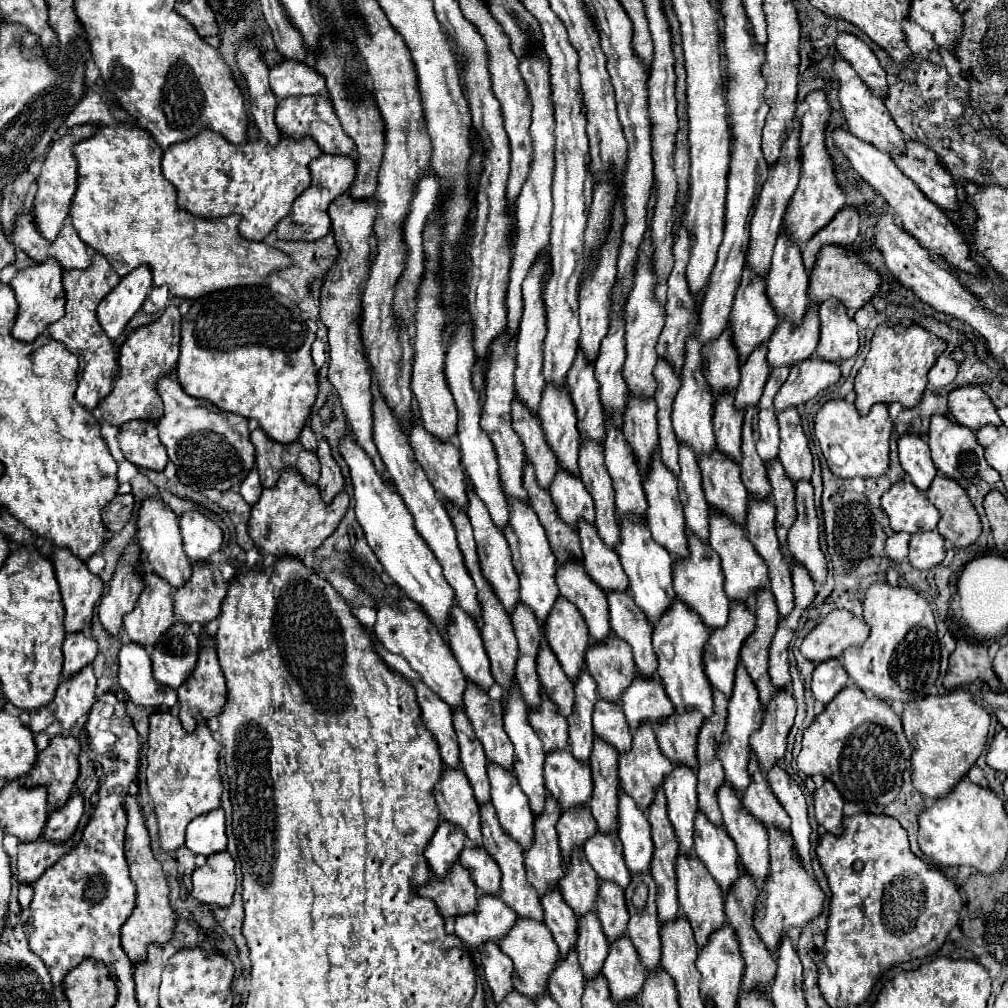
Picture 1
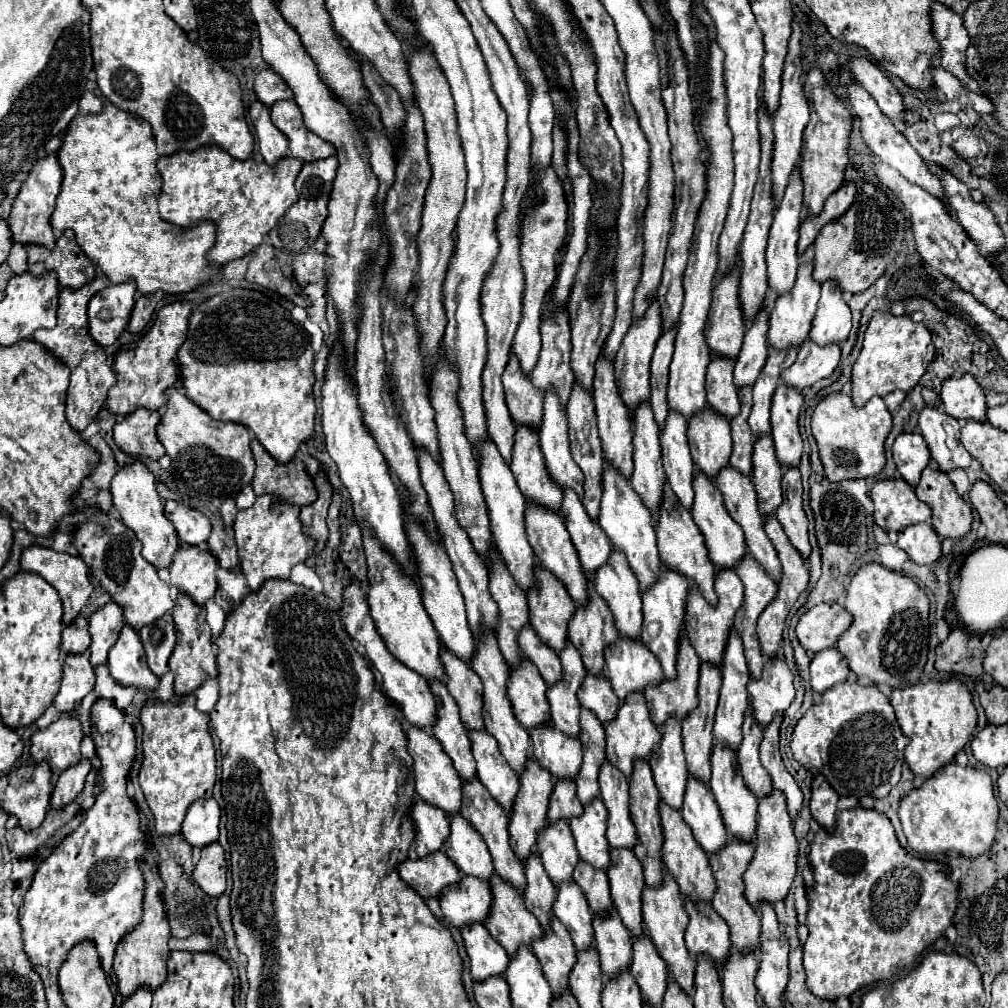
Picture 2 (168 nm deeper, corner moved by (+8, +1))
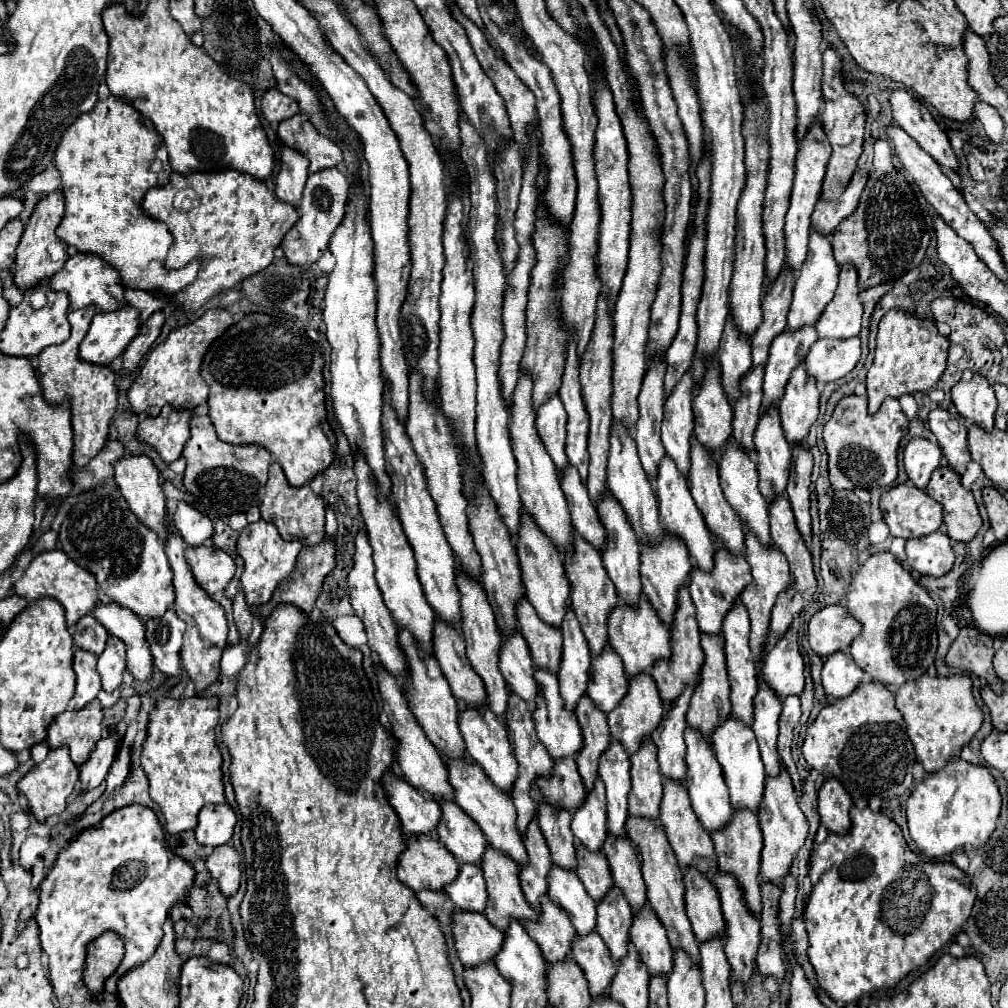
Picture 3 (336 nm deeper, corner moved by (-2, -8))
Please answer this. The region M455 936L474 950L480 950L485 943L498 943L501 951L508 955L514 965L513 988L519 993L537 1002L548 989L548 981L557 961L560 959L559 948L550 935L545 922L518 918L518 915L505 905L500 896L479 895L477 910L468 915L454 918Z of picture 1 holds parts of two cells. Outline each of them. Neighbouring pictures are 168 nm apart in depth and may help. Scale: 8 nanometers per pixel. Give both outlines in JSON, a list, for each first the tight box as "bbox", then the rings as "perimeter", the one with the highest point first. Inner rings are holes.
[{"bbox":[454,895,518,950],"perimeter":[[[479,895],[477,910],[454,918],[455,936],[474,950],[485,943],[498,943],[517,922],[518,915],[505,905],[500,896]]]},{"bbox":[499,918,560,1002],"perimeter":[[[518,918],[509,934],[499,942],[499,947],[505,955],[509,956],[514,965],[512,973],[514,990],[537,1002],[537,999],[547,992],[548,981],[560,959],[559,948],[545,922]]]}]

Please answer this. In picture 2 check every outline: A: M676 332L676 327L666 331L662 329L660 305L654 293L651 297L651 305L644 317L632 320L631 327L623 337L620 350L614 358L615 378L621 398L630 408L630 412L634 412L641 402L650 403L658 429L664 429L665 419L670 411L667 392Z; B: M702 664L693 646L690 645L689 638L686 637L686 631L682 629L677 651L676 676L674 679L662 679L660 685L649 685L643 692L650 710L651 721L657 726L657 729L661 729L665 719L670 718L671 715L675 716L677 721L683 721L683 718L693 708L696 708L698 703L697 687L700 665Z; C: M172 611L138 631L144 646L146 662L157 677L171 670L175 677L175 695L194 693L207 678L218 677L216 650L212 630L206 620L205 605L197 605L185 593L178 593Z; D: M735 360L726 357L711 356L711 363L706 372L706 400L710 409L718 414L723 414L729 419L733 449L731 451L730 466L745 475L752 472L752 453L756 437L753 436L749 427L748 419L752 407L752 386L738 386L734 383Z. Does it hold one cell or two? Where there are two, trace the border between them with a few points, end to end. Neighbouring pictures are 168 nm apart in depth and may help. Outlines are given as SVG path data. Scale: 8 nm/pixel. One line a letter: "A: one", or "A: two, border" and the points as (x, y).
A: two, border (663, 330), (656, 339), (651, 354), (648, 401)
B: one
C: two, border (171, 611), (176, 639), (168, 657), (167, 665), (170, 669)
D: two, border (738, 389), (739, 410), (729, 419)

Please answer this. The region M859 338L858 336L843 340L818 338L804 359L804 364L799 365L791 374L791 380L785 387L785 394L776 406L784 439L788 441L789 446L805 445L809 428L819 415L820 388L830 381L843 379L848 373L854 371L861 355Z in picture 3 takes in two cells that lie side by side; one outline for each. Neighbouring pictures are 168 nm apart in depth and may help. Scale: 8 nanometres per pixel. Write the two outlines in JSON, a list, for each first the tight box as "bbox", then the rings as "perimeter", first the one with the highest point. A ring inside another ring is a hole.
[{"bbox":[804,338,861,388],"perimeter":[[[818,338],[815,341],[804,359],[804,368],[819,388],[854,371],[861,355],[859,338]]]},{"bbox":[778,364,820,446],"perimeter":[[[804,364],[799,365],[791,374],[791,380],[785,387],[785,394],[778,401],[778,409],[781,427],[784,432],[784,439],[788,441],[789,446],[804,446],[804,441],[809,433],[809,428],[815,423],[819,415],[820,388],[815,380],[808,376]]]}]

